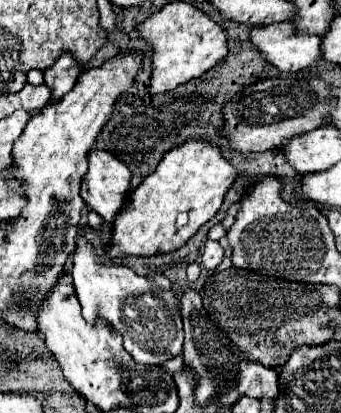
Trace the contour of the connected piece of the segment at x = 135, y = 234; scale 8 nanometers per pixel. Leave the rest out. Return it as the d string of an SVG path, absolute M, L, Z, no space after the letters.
M187 139L171 149L163 155L157 169L131 191L131 203L117 215L111 237L111 257L151 257L181 247L219 211L235 179L235 165L223 157L219 145L207 139Z

